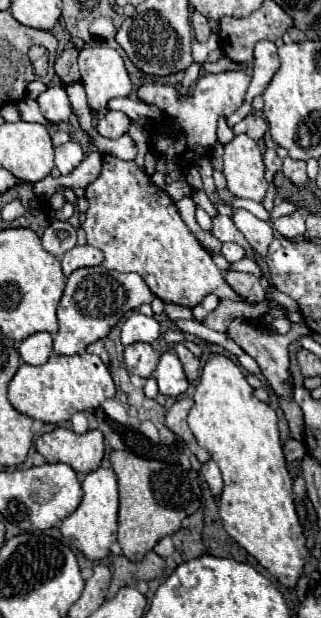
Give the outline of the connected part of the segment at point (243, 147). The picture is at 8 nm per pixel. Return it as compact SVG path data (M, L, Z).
M246 134L234 136L232 142L224 146L224 176L228 190L238 198L250 198L262 202L266 194L264 162L256 140Z

